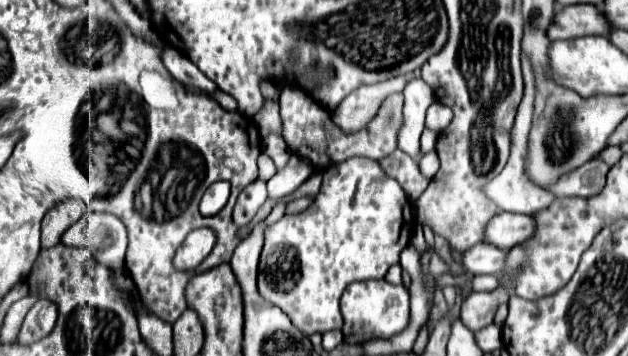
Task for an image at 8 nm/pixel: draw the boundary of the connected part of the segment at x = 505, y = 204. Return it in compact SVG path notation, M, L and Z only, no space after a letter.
M522 56L522 74L524 74L524 98L522 104L518 106L518 114L516 114L516 122L512 128L512 152L510 152L510 160L506 164L506 168L490 182L486 184L484 192L490 200L494 200L498 204L500 210L504 212L516 212L516 214L536 214L540 210L550 208L550 204L556 200L556 196L546 190L540 188L536 184L532 184L526 176L524 176L524 158L526 158L526 138L528 138L528 130L530 130L530 120L532 120L532 102L534 102L534 76L532 76L532 68L526 56Z

